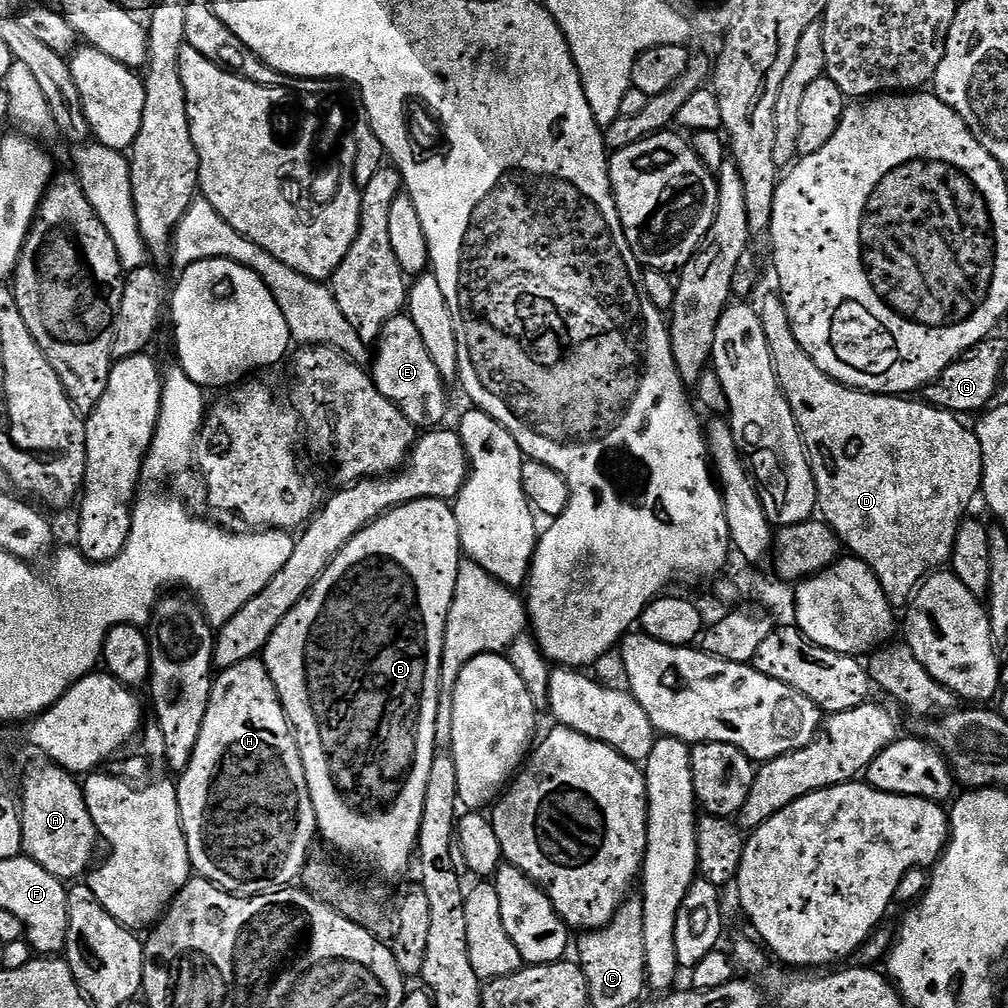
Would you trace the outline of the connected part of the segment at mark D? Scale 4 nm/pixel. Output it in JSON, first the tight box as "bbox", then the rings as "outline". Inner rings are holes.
{"bbox":[758,294,984,606],"outline":[[[772,294],[772,296],[768,296],[764,300],[764,305],[759,305],[758,308],[760,314],[760,320],[764,323],[764,329],[766,330],[766,338],[768,339],[768,345],[770,346],[770,354],[772,355],[772,361],[774,362],[774,366],[776,367],[776,377],[778,378],[778,382],[780,383],[780,389],[784,391],[784,397],[788,399],[790,402],[790,410],[794,414],[794,418],[796,419],[796,424],[800,427],[800,434],[804,438],[804,443],[806,445],[806,451],[809,457],[814,458],[814,475],[818,481],[818,512],[822,517],[824,523],[829,524],[831,528],[840,536],[841,545],[851,555],[855,556],[858,560],[864,560],[866,562],[866,566],[870,566],[870,570],[876,575],[878,578],[878,582],[882,586],[882,590],[886,594],[886,598],[888,601],[892,603],[893,606],[904,606],[911,601],[912,597],[915,596],[917,588],[920,587],[921,584],[924,583],[925,580],[928,579],[929,576],[932,575],[933,572],[943,569],[945,565],[951,561],[952,551],[954,550],[954,538],[958,534],[958,530],[960,529],[961,520],[965,519],[969,515],[968,507],[972,504],[972,499],[979,497],[982,492],[982,485],[984,483],[984,463],[982,462],[982,446],[978,442],[978,438],[976,437],[975,431],[971,427],[968,428],[963,424],[961,417],[954,412],[943,412],[940,408],[933,408],[931,404],[927,402],[921,402],[919,399],[916,401],[916,398],[901,398],[898,396],[885,396],[883,394],[877,394],[875,392],[861,392],[858,388],[849,388],[846,384],[840,384],[837,380],[830,379],[825,372],[822,370],[818,370],[818,366],[814,366],[814,362],[810,358],[810,354],[806,354],[806,350],[802,350],[802,346],[798,346],[798,338],[794,338],[794,330],[790,326],[790,314],[786,314],[786,306],[784,305],[784,301],[780,299],[779,295]]]}

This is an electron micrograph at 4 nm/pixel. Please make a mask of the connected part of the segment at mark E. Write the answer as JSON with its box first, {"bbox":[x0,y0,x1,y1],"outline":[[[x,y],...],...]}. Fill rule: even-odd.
{"bbox":[370,314,448,430],"outline":[[[407,314],[390,318],[381,330],[380,339],[374,345],[370,375],[380,393],[403,410],[417,429],[436,430],[443,425],[440,423],[448,412],[448,392],[444,389],[447,388],[446,382],[440,377],[438,366],[434,366],[434,358],[430,358],[418,329]]]}

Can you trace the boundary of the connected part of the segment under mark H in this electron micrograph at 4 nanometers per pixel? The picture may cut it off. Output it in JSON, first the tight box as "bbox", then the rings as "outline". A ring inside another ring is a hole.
{"bbox":[176,659,318,896],"outline":[[[263,659],[238,662],[238,666],[225,668],[219,675],[212,681],[210,706],[206,706],[206,718],[202,718],[202,734],[198,734],[198,746],[194,746],[194,754],[189,764],[178,776],[176,788],[181,826],[184,828],[186,846],[189,848],[189,862],[197,877],[206,879],[211,884],[217,884],[219,888],[235,896],[261,896],[267,892],[295,885],[301,879],[304,865],[310,859],[308,851],[312,848],[312,839],[317,839],[318,836],[316,815],[310,798],[310,790],[306,786],[306,774],[296,745],[296,738],[292,734],[292,726],[288,722],[284,708],[280,705],[276,687]]]}

